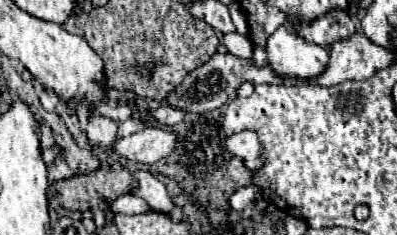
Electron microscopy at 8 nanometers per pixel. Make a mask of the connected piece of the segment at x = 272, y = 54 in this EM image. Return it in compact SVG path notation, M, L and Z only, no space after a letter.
M284 26L268 38L266 52L270 68L282 78L314 80L326 70L330 60L330 52L326 48L290 34Z

